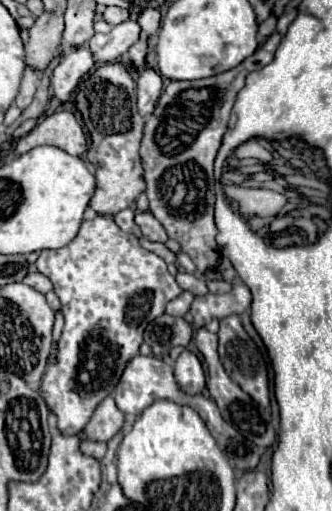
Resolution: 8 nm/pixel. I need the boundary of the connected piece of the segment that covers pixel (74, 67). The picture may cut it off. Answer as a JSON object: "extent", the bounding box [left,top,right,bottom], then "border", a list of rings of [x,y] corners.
{"extent":[51,46,95,102],"border":[[[87,46],[81,48],[71,48],[63,60],[59,62],[59,66],[53,70],[53,78],[51,78],[51,86],[55,92],[55,98],[59,102],[67,102],[69,96],[77,90],[81,78],[95,66],[93,54]]]}

